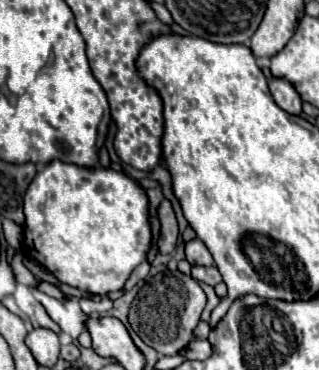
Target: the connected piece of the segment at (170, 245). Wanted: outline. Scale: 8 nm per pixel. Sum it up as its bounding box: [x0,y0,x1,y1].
[156,200,178,254]

